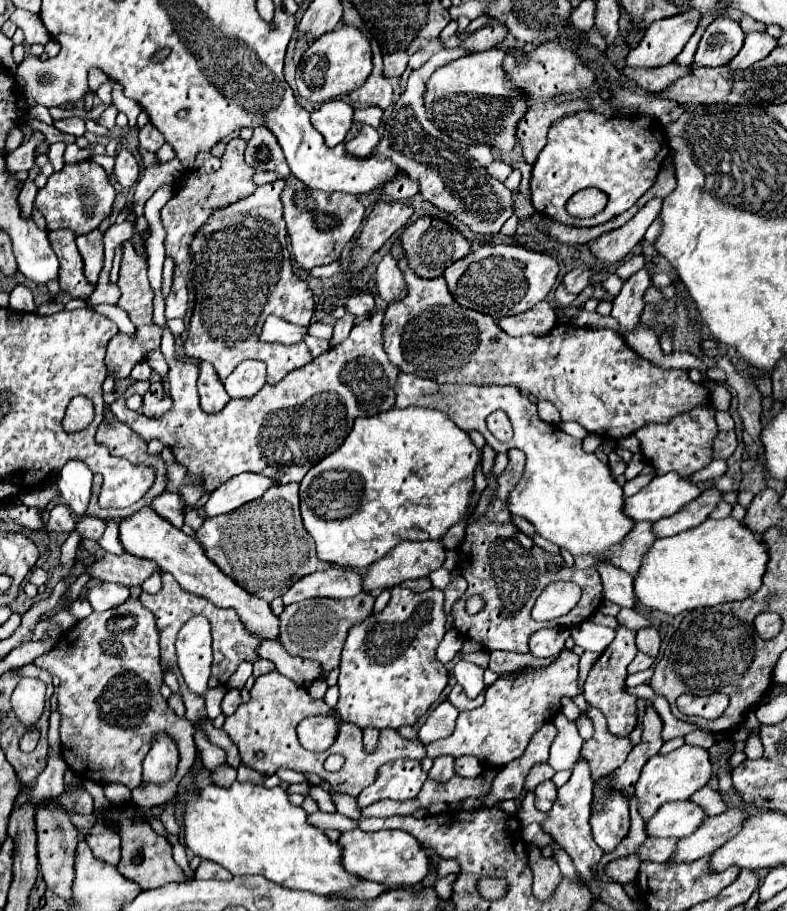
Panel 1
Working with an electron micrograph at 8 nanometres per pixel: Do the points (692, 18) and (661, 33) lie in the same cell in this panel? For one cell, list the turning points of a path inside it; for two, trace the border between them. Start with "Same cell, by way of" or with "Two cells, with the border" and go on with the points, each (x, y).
Same cell, by way of (675, 23)

